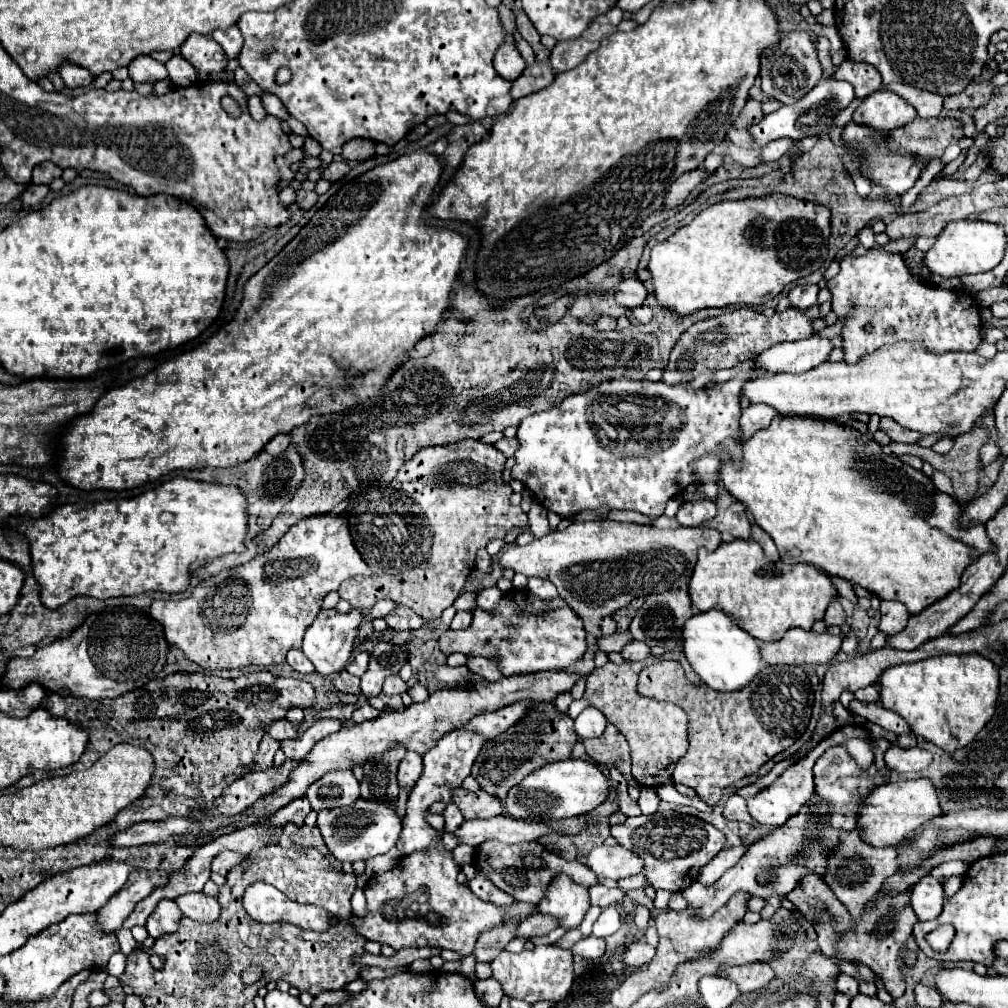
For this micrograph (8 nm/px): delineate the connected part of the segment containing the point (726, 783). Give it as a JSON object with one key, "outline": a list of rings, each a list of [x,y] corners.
{"outline":[[[674,661],[652,663],[640,673],[640,695],[680,703],[690,717],[688,753],[678,759],[672,781],[692,787],[708,805],[716,805],[734,781],[758,773],[780,751],[788,749],[806,731],[814,693],[802,667],[770,665],[738,693],[718,693],[708,685],[690,687],[684,669]]]}

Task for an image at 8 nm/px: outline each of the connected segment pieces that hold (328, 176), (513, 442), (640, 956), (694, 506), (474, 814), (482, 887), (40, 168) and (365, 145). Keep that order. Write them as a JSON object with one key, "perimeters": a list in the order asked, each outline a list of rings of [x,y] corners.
{"perimeters":[[[[340,161],[340,163],[330,163],[324,171],[322,171],[322,177],[326,179],[326,181],[338,181],[338,179],[342,179],[346,173],[350,171],[350,167],[348,167],[348,163],[344,163],[344,161]]],[[[500,439],[498,443],[494,443],[494,447],[500,451],[500,453],[504,453],[506,457],[514,457],[514,451],[518,449],[518,439]]],[[[636,941],[636,943],[632,943],[632,945],[626,949],[626,953],[624,953],[624,963],[630,965],[630,967],[642,967],[642,965],[646,965],[646,963],[652,961],[654,953],[656,953],[656,949],[654,949],[652,945],[648,945],[648,943],[644,943],[644,941]]],[[[690,501],[690,503],[684,503],[678,513],[676,513],[676,519],[680,521],[680,525],[688,525],[688,527],[698,527],[702,525],[704,521],[710,521],[712,517],[716,515],[716,505],[714,501]]],[[[456,787],[452,791],[452,803],[462,811],[464,819],[488,819],[502,813],[502,803],[488,793],[466,791],[464,787]]],[[[476,873],[474,879],[470,881],[470,889],[474,891],[474,895],[478,895],[484,901],[490,901],[494,905],[510,905],[514,903],[514,897],[510,897],[508,893],[502,893],[496,885],[492,885],[490,877],[486,877],[486,873]]],[[[42,163],[42,165],[36,165],[34,167],[34,173],[32,173],[32,183],[38,185],[38,183],[46,183],[50,185],[52,179],[60,177],[62,175],[62,169],[58,165],[52,165],[52,163]]],[[[350,139],[342,145],[342,157],[348,161],[364,161],[374,155],[374,143],[370,139]]]]}

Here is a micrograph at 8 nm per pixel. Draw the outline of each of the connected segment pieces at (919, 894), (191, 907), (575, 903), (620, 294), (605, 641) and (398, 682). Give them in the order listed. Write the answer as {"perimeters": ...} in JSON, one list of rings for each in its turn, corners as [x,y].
{"perimeters":[[[[926,875],[922,877],[914,887],[912,887],[912,901],[910,901],[914,913],[918,915],[920,921],[930,921],[936,919],[942,913],[944,907],[944,889],[942,883]]],[[[186,893],[180,895],[176,899],[178,907],[182,909],[182,913],[194,921],[202,921],[202,923],[210,923],[214,919],[218,919],[220,915],[220,905],[214,897],[208,897],[204,893]]],[[[566,875],[556,877],[546,889],[546,897],[538,903],[538,913],[554,917],[562,929],[578,929],[588,909],[588,891]]],[[[622,279],[614,289],[614,299],[622,307],[638,307],[646,299],[646,289],[638,279]]],[[[628,631],[626,633],[614,633],[608,637],[600,637],[600,639],[596,639],[596,649],[608,655],[612,651],[620,651],[630,639],[632,639],[632,635]]],[[[390,675],[390,677],[386,677],[382,691],[388,695],[398,695],[398,693],[408,691],[408,685],[406,685],[406,681],[400,679],[400,675]]]]}

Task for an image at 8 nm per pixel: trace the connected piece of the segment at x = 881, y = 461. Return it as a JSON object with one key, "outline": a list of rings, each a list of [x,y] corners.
{"outline":[[[778,415],[774,417],[774,421],[764,427],[758,429],[750,439],[744,441],[742,445],[742,459],[738,461],[740,465],[732,463],[732,461],[722,461],[720,467],[720,483],[722,487],[734,497],[738,499],[742,505],[746,505],[750,519],[754,525],[758,525],[760,529],[764,529],[776,543],[778,553],[782,557],[782,561],[790,563],[790,565],[798,565],[798,563],[808,563],[814,567],[824,569],[828,575],[836,575],[842,577],[854,585],[860,585],[864,589],[868,589],[870,593],[878,595],[880,599],[892,599],[892,601],[902,601],[908,611],[912,615],[920,613],[922,609],[926,609],[928,605],[932,605],[934,601],[942,599],[944,595],[948,595],[952,589],[956,589],[960,585],[960,577],[964,573],[964,569],[982,553],[988,553],[992,547],[984,525],[970,525],[968,531],[958,529],[958,517],[960,517],[960,505],[948,495],[942,493],[934,487],[934,483],[918,469],[902,463],[896,455],[892,455],[890,451],[886,451],[882,445],[878,445],[872,437],[860,433],[854,427],[836,423],[836,421],[826,421],[826,419],[814,419],[814,417],[788,417],[788,415]]]}

